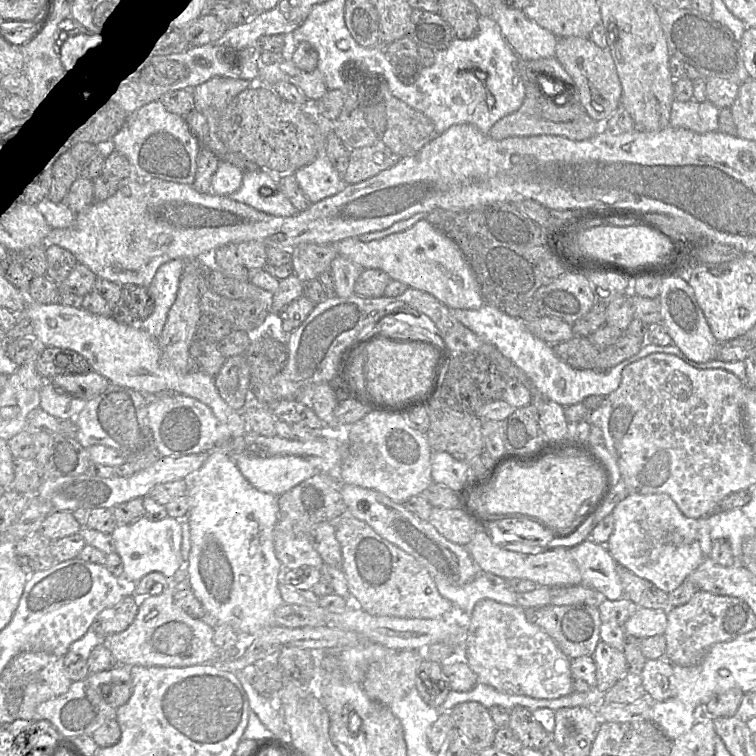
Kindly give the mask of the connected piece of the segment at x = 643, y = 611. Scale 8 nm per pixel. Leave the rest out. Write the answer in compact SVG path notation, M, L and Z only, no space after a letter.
M639 607L622 627L626 636L639 639L663 635L667 627L667 611Z

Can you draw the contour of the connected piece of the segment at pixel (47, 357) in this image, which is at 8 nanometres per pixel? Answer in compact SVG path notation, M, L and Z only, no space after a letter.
M45 347L37 359L36 368L45 382L58 375L87 374L92 370L82 355L59 347Z

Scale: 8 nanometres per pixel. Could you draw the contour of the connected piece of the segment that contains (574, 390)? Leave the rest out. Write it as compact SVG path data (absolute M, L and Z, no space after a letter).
M483 304L479 309L449 309L450 313L468 329L473 331L483 341L494 345L506 358L522 369L529 377L540 395L547 400L554 401L563 407L580 403L591 395L605 395L615 391L620 385L623 369L652 353L672 354L684 362L698 369L723 369L734 374L742 383L746 383L746 365L744 361L724 362L710 360L698 363L687 358L675 345L657 346L644 343L639 352L625 359L607 371L595 369L576 369L561 360L554 352L553 346L533 335L526 327L523 320L512 317L498 308Z

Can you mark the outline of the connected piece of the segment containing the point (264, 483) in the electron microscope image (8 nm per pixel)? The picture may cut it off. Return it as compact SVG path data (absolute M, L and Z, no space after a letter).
M239 453L230 457L253 487L276 497L316 473L311 463L296 456L254 457Z

